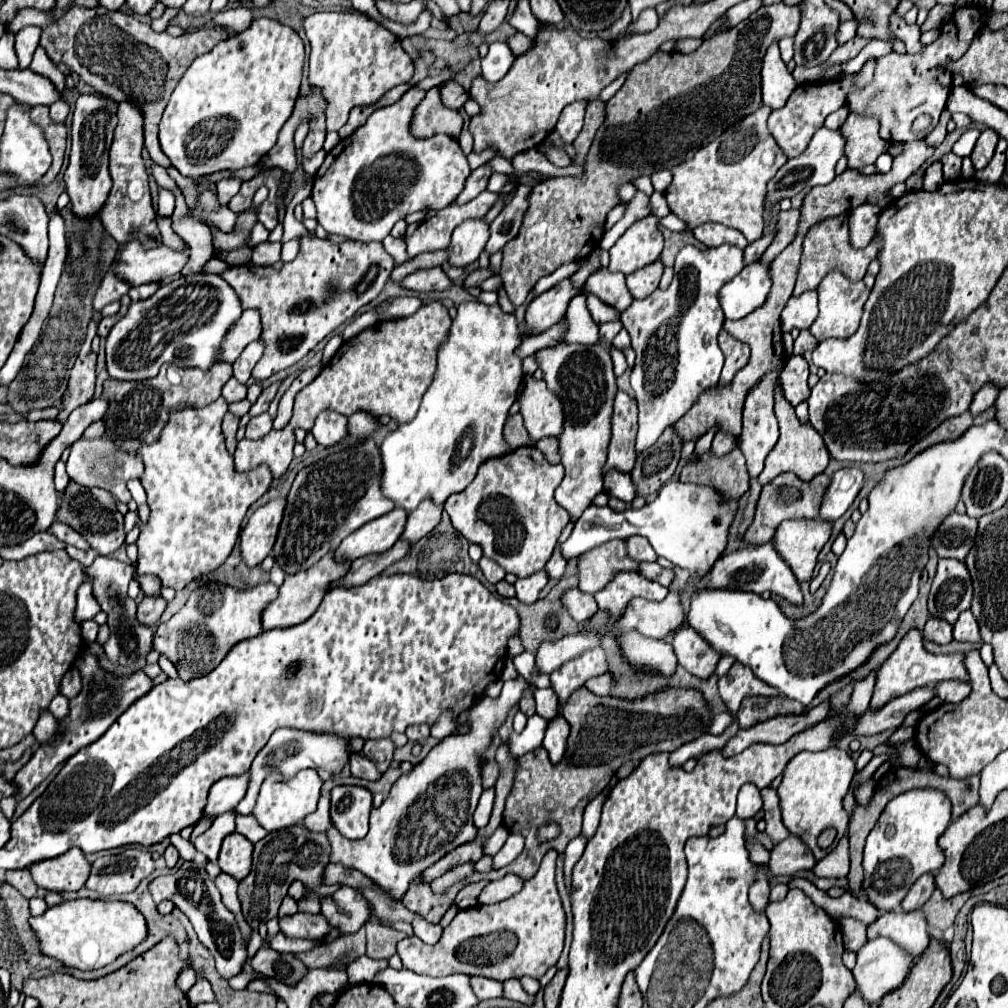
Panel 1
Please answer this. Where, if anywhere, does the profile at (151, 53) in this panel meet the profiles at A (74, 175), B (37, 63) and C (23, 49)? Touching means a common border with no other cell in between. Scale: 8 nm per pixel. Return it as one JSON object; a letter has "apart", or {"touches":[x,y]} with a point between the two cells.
{"A":{"touches":[106,95]},"B":{"touches":[47,54]},"C":{"touches":[40,36]}}

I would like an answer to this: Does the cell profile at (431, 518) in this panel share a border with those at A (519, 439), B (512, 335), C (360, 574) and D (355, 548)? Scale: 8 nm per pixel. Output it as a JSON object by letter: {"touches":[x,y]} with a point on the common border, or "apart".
{"A":"apart","B":{"touches":[424,499]},"C":{"touches":[406,541]},"D":{"touches":[404,526]}}

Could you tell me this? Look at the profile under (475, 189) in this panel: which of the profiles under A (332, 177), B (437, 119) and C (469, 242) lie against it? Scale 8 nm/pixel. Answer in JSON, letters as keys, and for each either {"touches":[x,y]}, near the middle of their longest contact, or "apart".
{"A":{"touches":[463,187]},"B":"apart","C":"apart"}

